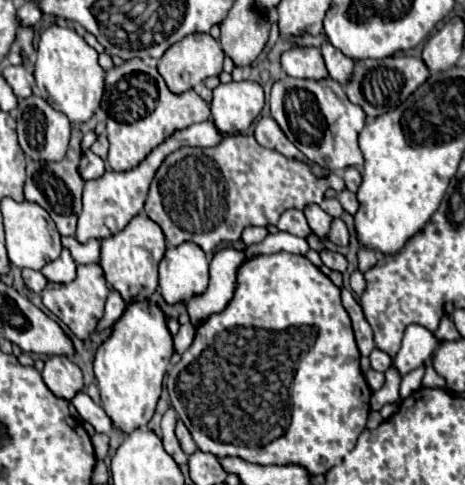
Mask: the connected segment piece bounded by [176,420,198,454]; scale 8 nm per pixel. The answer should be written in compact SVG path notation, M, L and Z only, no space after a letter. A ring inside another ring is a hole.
M178 420L178 424L176 424L176 438L178 438L178 442L180 442L180 446L182 446L182 450L184 450L186 454L194 454L194 452L198 450L198 446L194 444L188 428L186 428L180 420Z

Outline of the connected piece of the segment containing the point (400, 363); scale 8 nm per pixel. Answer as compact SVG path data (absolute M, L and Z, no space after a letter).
M412 324L404 332L402 348L394 356L392 366L398 370L400 376L404 376L404 374L412 372L414 368L422 366L426 356L430 356L438 344L440 342L434 338L432 332L428 332L426 328L418 326L418 324Z

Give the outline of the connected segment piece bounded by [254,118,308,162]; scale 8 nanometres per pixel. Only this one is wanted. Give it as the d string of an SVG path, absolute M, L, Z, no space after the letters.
M262 118L256 126L256 132L254 132L256 140L264 146L264 148L272 148L272 150L278 150L280 154L288 156L288 158L300 158L304 162L308 162L300 152L298 148L294 148L294 144L290 144L290 140L286 140L286 136L282 136L282 130L278 128L278 124L272 120L272 118Z

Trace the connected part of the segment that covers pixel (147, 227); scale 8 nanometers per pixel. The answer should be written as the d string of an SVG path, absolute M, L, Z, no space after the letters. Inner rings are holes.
M138 214L122 232L100 244L100 266L104 270L106 282L116 290L126 304L148 300L158 288L158 264L164 258L166 242L164 234L146 214Z

